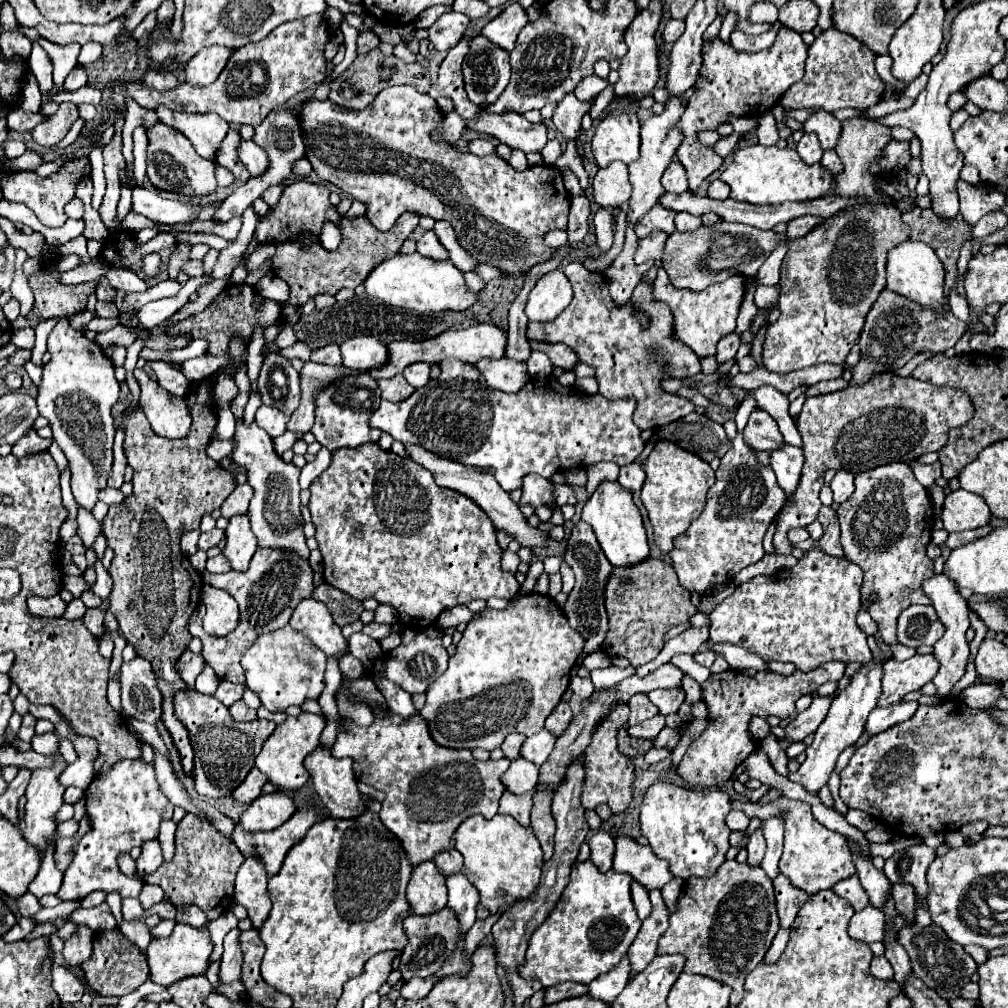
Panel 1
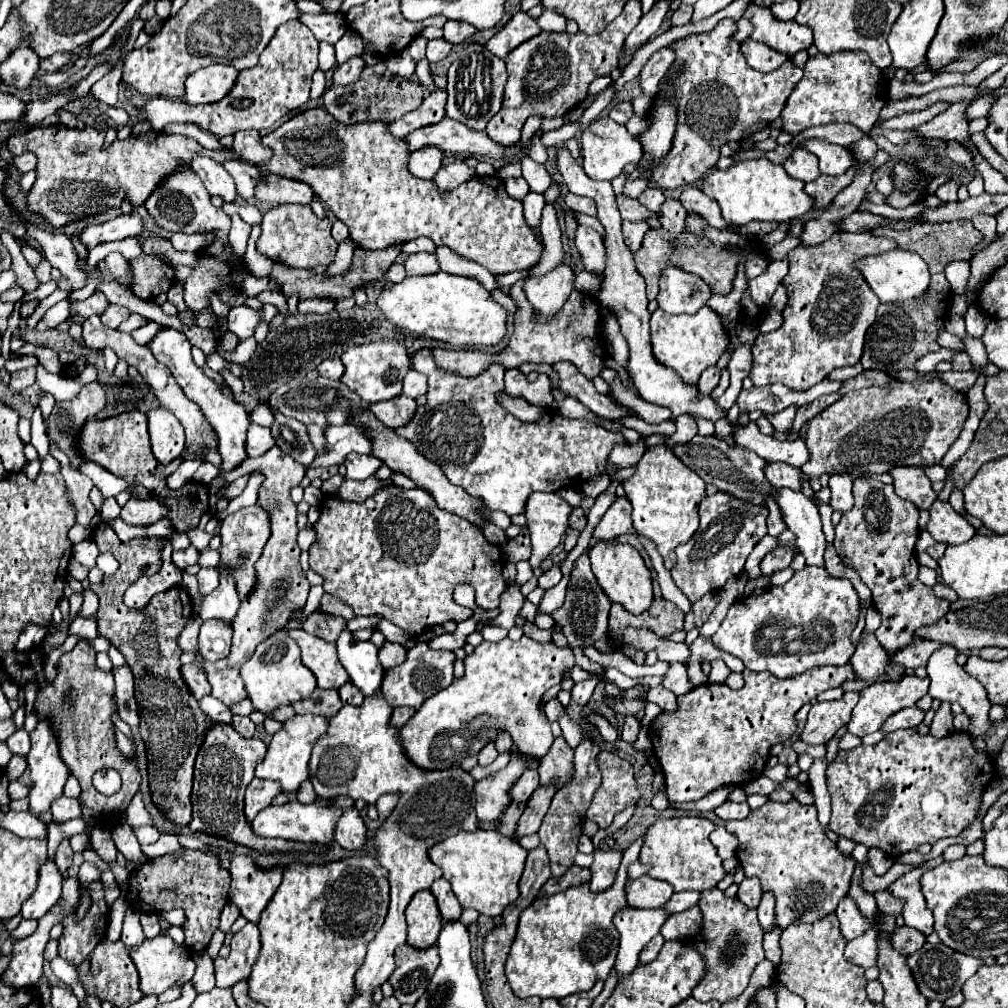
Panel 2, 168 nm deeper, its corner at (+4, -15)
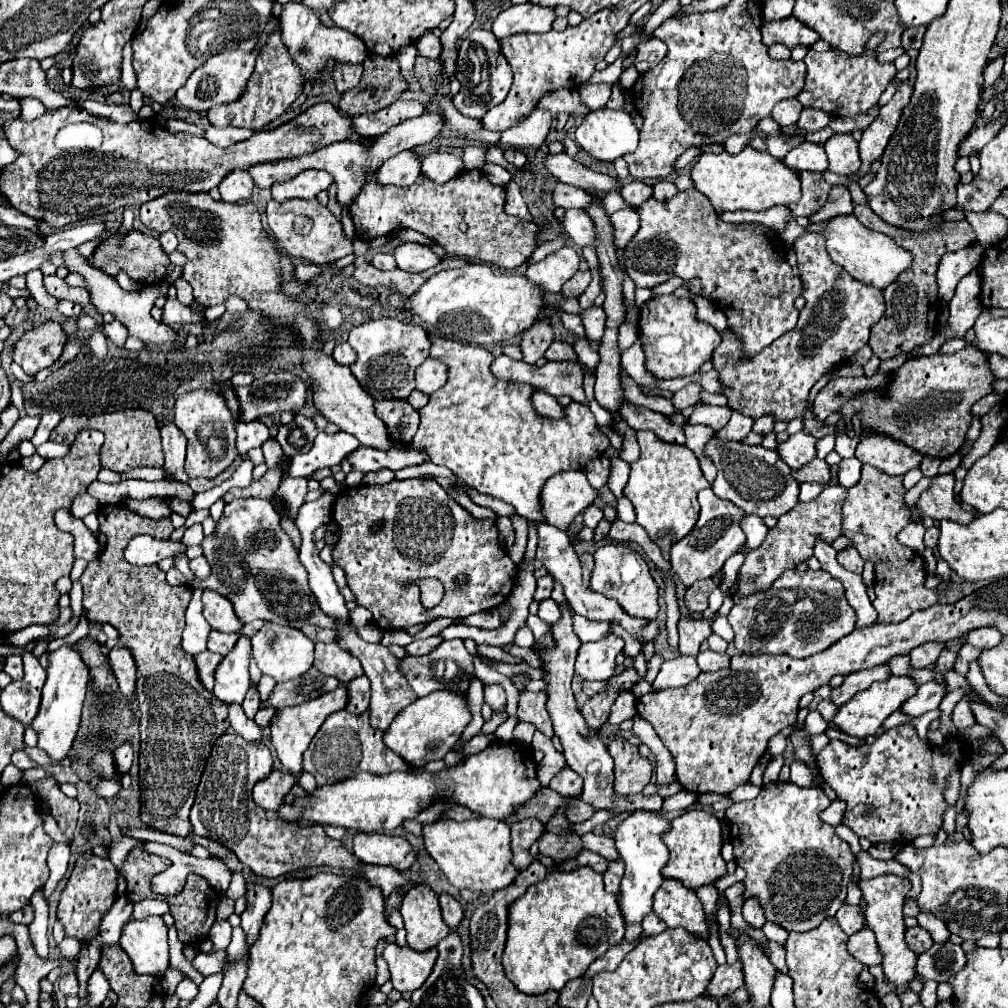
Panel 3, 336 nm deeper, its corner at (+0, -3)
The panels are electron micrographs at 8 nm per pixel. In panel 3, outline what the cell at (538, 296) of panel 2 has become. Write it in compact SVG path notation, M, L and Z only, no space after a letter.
M566 245L560 251L546 255L542 261L532 263L526 271L526 277L534 283L540 283L546 293L558 293L562 285L578 271L578 253L574 247Z

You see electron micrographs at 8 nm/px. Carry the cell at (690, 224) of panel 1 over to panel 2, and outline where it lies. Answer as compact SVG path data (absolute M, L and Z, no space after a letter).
M666 199L664 203L664 209L660 209L662 217L660 217L660 223L662 227L670 233L670 235L680 235L686 231L686 209L682 207L680 201L674 201L674 199Z

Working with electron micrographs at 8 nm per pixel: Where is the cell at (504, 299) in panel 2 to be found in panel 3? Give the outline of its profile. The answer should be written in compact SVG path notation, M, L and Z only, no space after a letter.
M560 310L557 311L557 314L559 314L566 329L573 331L578 338L585 336L584 326L582 325L582 319L579 315Z

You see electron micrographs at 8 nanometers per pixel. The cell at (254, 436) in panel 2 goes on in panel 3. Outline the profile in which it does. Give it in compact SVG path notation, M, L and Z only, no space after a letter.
M262 421L256 423L240 423L240 427L236 427L236 449L238 453L248 453L254 447L262 447L262 443L270 437L268 427Z

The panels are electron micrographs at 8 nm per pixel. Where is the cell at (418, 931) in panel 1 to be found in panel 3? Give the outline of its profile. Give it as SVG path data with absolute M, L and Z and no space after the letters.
M394 943L384 947L382 957L386 959L388 967L390 967L390 975L392 975L392 983L394 989L404 993L412 993L416 989L420 989L424 985L424 981L428 979L428 975L432 973L434 961L438 957L438 951L412 951L410 947L396 947Z

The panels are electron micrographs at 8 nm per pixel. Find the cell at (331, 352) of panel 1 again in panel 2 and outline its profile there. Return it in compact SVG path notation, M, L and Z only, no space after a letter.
M330 359L330 361L324 361L318 365L318 373L322 377L330 377L330 379L340 379L342 373L344 373L344 367L340 363L340 359Z

